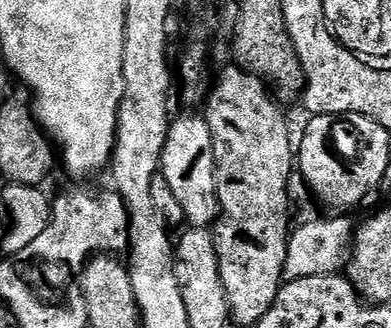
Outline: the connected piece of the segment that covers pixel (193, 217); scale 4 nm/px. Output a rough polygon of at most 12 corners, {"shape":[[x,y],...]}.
{"shape":[[200,115],[169,125],[160,175],[195,228],[216,225],[217,163]]}

